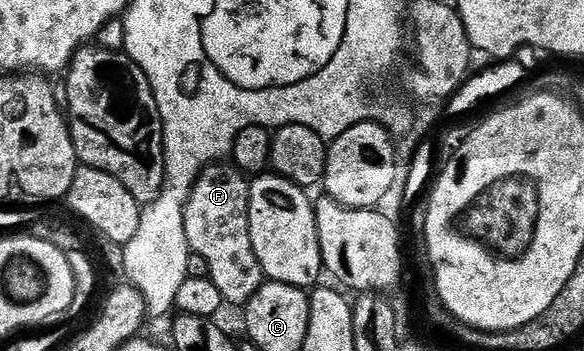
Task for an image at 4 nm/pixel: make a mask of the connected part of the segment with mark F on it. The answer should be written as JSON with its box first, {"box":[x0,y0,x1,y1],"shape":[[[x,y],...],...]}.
{"box":[183,162,267,306],"shape":[[[218,162],[216,164],[210,164],[199,174],[199,178],[193,184],[191,194],[185,202],[185,209],[183,212],[183,230],[187,234],[187,242],[189,243],[190,253],[199,258],[203,258],[203,262],[207,262],[207,270],[209,271],[209,280],[215,282],[215,287],[219,289],[219,294],[223,294],[226,305],[243,306],[248,302],[255,294],[255,290],[259,290],[259,286],[264,284],[267,277],[263,266],[259,266],[259,258],[255,258],[255,246],[251,246],[251,230],[249,229],[249,186],[250,181],[247,179],[246,173],[239,171],[232,163]]]}

